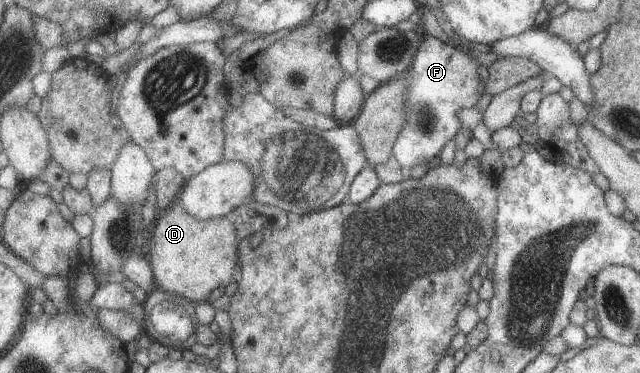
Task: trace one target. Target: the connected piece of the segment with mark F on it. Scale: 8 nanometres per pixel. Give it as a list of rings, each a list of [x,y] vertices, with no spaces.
[[[430,32],[425,36],[420,52],[416,55],[413,67],[407,74],[408,77],[411,77],[407,90],[407,123],[393,152],[393,156],[398,159],[398,162],[407,172],[418,167],[418,165],[424,165],[426,163],[434,166],[439,162],[444,147],[452,139],[456,140],[458,133],[465,127],[462,124],[462,119],[458,117],[460,111],[476,107],[480,103],[484,92],[488,89],[482,81],[480,67],[482,67],[482,63],[478,59],[470,57],[468,53],[464,53],[460,48],[446,45],[442,39],[434,37]]]

